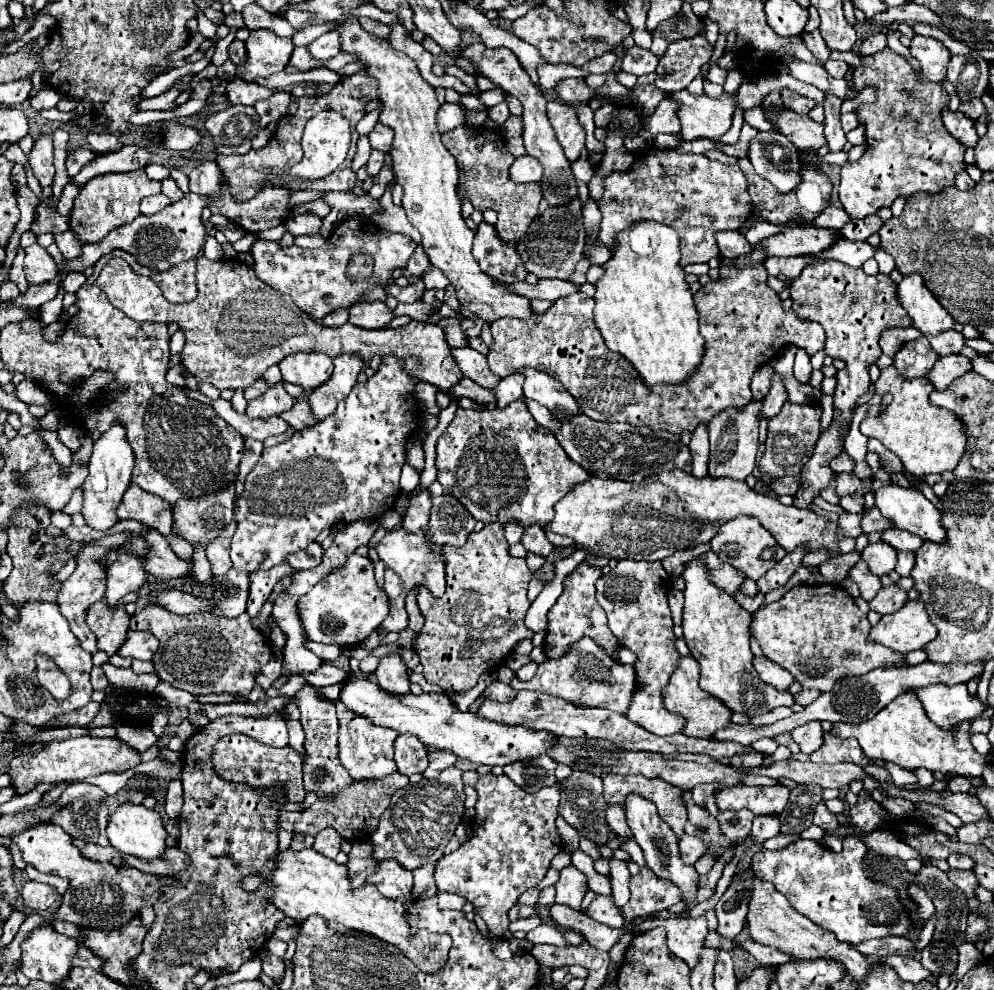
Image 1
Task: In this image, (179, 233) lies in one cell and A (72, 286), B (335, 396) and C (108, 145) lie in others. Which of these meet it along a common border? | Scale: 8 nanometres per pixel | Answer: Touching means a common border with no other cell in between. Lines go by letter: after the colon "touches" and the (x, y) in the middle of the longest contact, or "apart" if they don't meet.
A: touches (75, 271)
B: apart
C: apart

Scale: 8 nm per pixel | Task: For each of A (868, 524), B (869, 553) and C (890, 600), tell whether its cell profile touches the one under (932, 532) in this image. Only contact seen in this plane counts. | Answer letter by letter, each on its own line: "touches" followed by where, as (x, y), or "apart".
A: touches (884, 516)
B: apart
C: apart

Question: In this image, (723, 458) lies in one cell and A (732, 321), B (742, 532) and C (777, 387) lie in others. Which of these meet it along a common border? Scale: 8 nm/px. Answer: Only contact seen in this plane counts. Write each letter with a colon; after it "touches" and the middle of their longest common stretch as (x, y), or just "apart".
A: touches (727, 407)
B: apart
C: touches (761, 408)

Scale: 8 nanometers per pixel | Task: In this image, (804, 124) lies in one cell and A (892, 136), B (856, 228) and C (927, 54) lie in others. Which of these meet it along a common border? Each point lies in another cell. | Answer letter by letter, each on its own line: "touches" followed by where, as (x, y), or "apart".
A: apart
B: apart
C: apart

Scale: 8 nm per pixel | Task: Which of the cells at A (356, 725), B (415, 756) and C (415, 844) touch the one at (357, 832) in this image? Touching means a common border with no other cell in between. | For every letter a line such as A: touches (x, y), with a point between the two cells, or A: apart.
A: touches (375, 778)
B: touches (403, 773)
C: touches (385, 809)

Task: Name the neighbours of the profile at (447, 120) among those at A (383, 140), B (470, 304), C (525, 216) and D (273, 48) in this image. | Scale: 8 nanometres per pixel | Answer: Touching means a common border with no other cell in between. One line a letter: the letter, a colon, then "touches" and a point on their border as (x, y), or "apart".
A: apart
B: touches (436, 120)
C: touches (454, 128)
D: apart

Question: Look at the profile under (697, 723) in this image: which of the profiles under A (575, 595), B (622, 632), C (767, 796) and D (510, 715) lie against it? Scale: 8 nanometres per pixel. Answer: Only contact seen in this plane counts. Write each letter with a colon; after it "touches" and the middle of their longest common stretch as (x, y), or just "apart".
A: apart
B: touches (663, 698)
C: apart
D: touches (695, 737)

